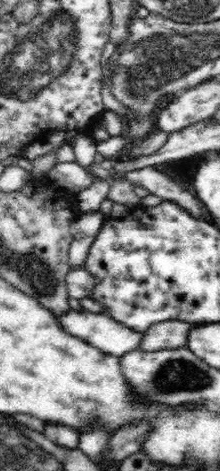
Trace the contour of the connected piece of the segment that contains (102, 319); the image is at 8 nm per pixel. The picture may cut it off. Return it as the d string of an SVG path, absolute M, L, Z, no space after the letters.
M70 310L56 317L64 332L84 339L106 354L119 357L139 349L143 333L131 331L105 313Z

